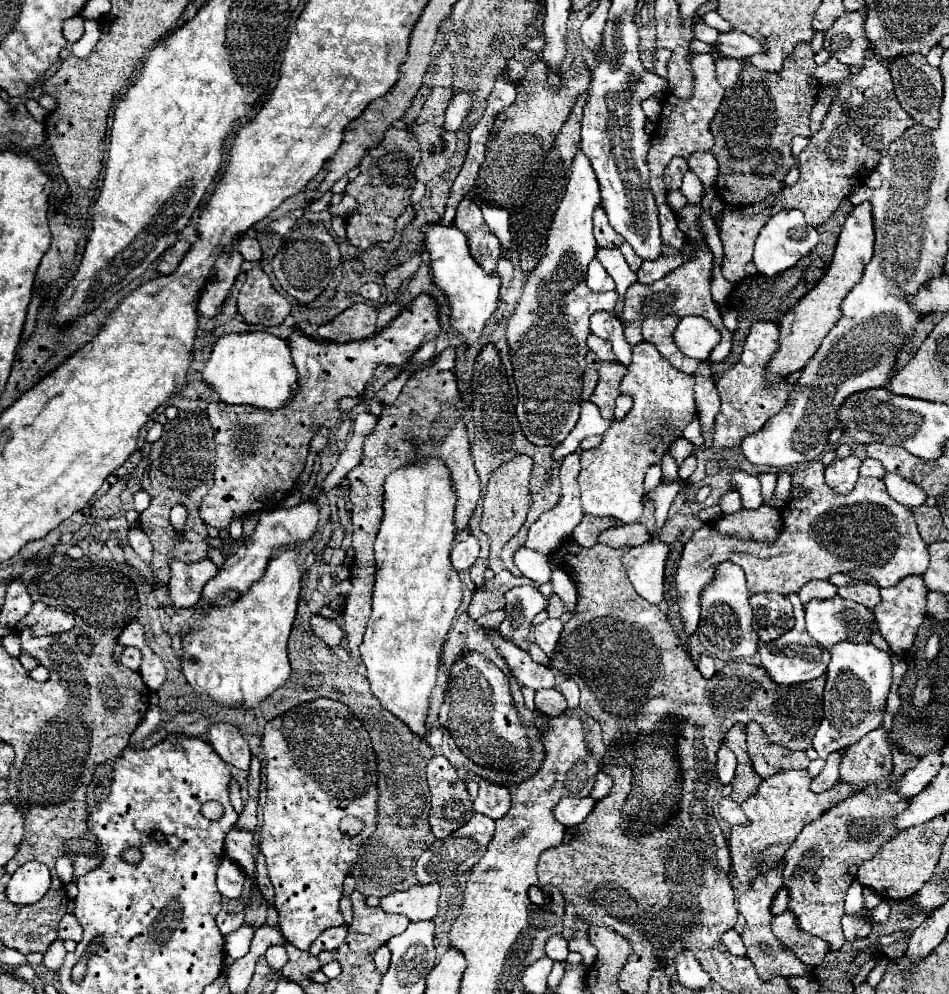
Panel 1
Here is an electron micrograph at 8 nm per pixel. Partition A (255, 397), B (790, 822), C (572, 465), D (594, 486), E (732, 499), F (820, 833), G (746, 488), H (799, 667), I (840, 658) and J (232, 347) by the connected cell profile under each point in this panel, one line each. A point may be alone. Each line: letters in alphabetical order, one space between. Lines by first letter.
A J
B
C
D
E
F
G
H
I

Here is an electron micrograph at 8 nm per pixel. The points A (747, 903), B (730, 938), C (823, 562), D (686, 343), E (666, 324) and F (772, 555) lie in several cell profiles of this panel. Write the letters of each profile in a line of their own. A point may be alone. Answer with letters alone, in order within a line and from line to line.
A
B
C F
D
E

